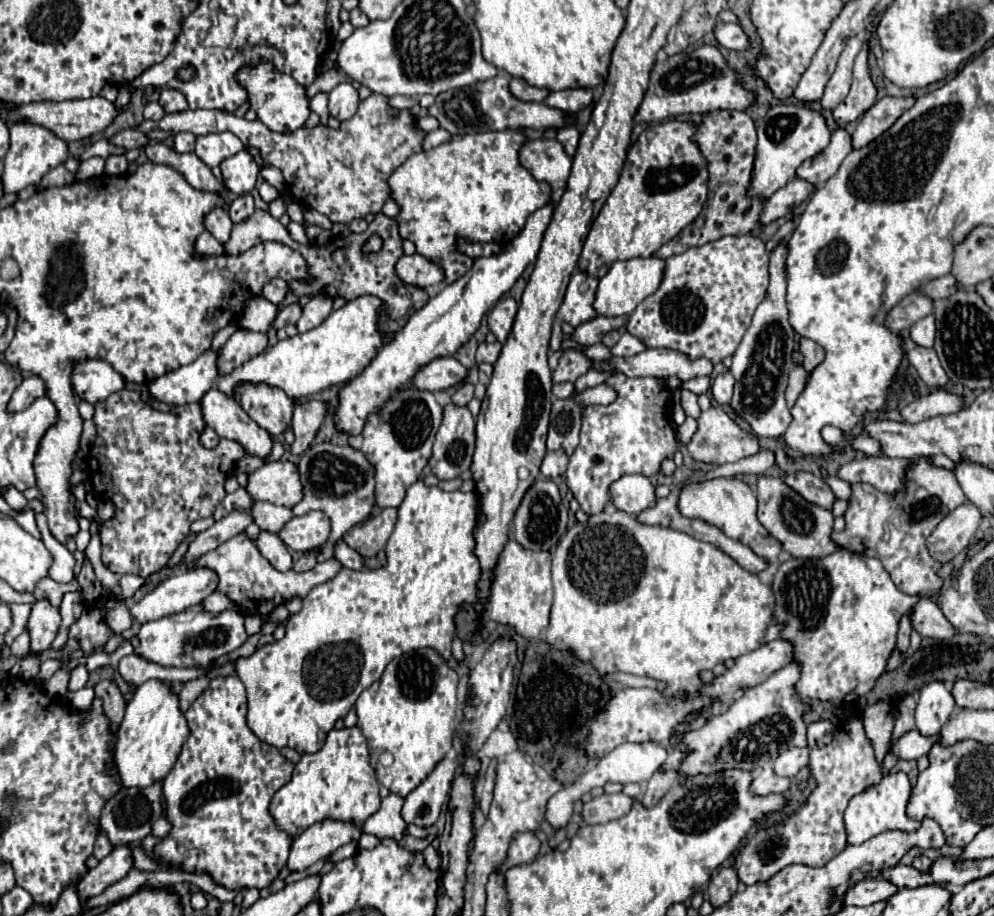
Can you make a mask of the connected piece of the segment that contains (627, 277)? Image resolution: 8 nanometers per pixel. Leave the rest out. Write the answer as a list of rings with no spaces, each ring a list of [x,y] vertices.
[[[656,255],[652,257],[634,257],[634,259],[626,259],[626,261],[616,261],[610,271],[600,279],[598,291],[596,291],[596,301],[594,301],[594,309],[598,315],[604,317],[618,317],[618,315],[630,315],[638,303],[642,303],[648,295],[652,295],[664,275],[664,261]]]

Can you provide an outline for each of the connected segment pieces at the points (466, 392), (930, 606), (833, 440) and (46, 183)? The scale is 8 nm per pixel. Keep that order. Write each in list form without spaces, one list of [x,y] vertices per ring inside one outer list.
[[[464,383],[464,385],[452,395],[452,403],[456,403],[456,405],[466,405],[472,397],[474,397],[474,385]]]
[[[924,597],[920,599],[910,613],[912,625],[914,629],[922,635],[922,637],[932,637],[932,639],[950,639],[952,635],[956,635],[956,629],[948,623],[948,619],[944,617],[944,613],[940,611],[940,607]]]
[[[826,426],[822,429],[822,437],[823,439],[830,445],[836,446],[841,443],[846,437],[844,433],[832,426]]]
[[[58,165],[54,167],[50,173],[44,175],[44,179],[40,181],[40,189],[46,189],[46,187],[52,187],[52,185],[70,185],[74,183],[74,175],[70,171],[66,171],[64,165]]]

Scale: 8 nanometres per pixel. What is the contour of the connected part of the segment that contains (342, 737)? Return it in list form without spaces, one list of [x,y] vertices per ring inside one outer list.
[[[358,727],[332,729],[320,751],[300,755],[290,781],[272,797],[270,815],[276,827],[290,837],[300,835],[310,825],[324,819],[362,825],[380,809],[378,787],[380,783],[370,765],[368,747],[362,731]]]

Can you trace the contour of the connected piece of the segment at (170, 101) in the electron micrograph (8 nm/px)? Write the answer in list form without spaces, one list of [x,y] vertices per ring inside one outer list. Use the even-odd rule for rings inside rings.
[[[162,89],[160,93],[160,105],[166,113],[178,113],[178,111],[186,111],[188,109],[188,101],[180,91],[174,89]]]

